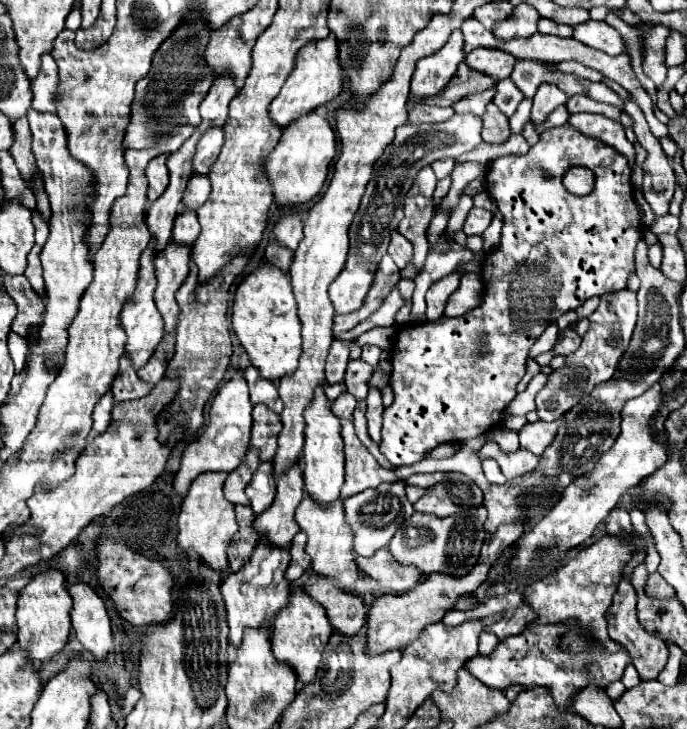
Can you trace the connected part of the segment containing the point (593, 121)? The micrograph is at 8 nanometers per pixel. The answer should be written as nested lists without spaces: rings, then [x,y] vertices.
[[[571,114],[569,124],[575,130],[587,134],[589,138],[597,138],[603,144],[607,144],[611,148],[617,148],[617,152],[623,154],[629,160],[631,166],[635,164],[635,148],[625,138],[625,130],[623,130],[621,124],[609,120],[601,114]]]

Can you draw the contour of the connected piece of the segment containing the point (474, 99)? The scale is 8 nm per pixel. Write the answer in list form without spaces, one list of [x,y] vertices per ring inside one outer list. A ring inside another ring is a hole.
[[[491,88],[491,90],[487,90],[487,92],[471,94],[471,96],[467,96],[467,98],[463,98],[463,100],[457,102],[457,104],[461,104],[459,110],[465,112],[465,114],[475,114],[475,116],[481,118],[481,116],[483,116],[483,110],[485,110],[483,104],[491,102],[491,100],[493,100],[493,94],[495,94],[495,88]]]

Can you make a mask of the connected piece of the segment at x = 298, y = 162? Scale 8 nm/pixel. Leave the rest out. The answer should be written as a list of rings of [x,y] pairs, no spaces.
[[[313,110],[293,120],[287,128],[283,128],[279,144],[267,158],[267,174],[271,176],[275,202],[299,206],[317,196],[327,178],[329,164],[335,158],[335,154],[337,154],[337,136],[325,116]]]

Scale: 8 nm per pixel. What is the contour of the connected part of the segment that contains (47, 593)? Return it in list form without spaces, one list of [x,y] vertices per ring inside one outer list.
[[[49,570],[45,574],[35,576],[35,580],[19,592],[19,602],[17,602],[19,648],[27,652],[31,660],[37,660],[37,662],[51,660],[67,644],[67,638],[71,632],[69,610],[71,610],[71,598],[67,596],[63,574],[57,570]]]

